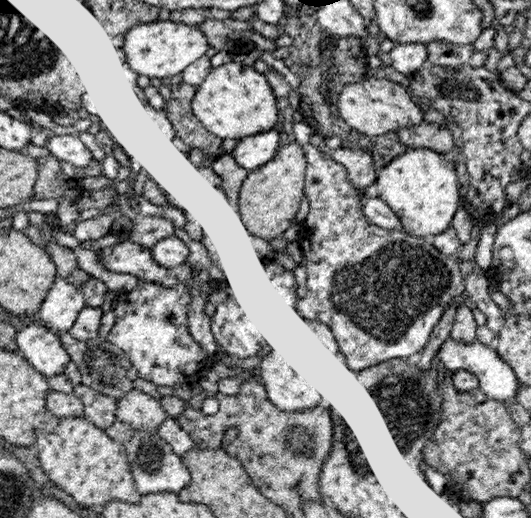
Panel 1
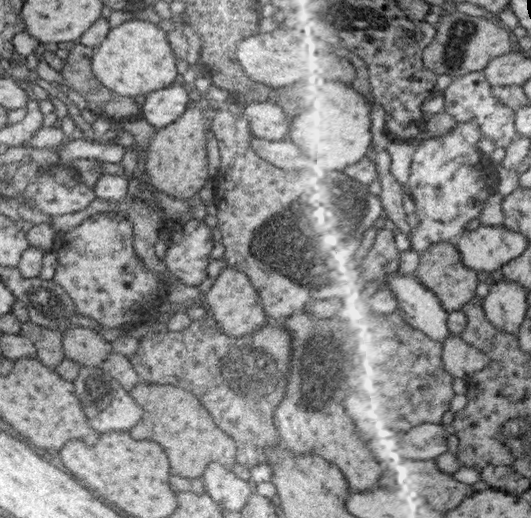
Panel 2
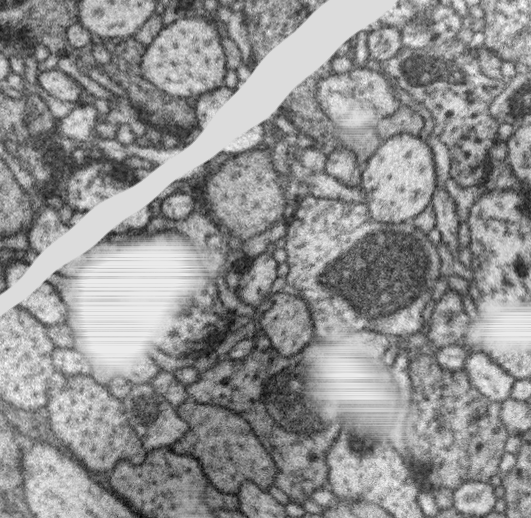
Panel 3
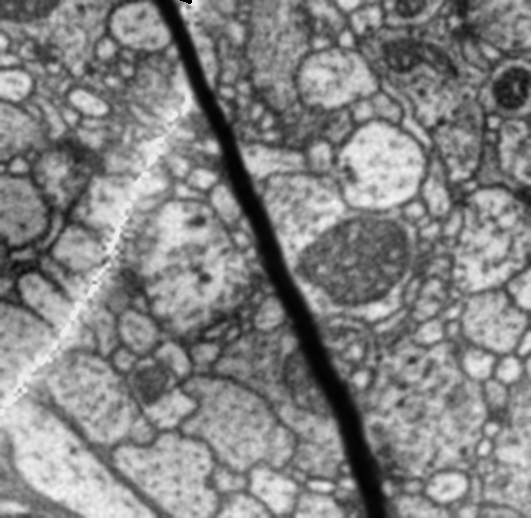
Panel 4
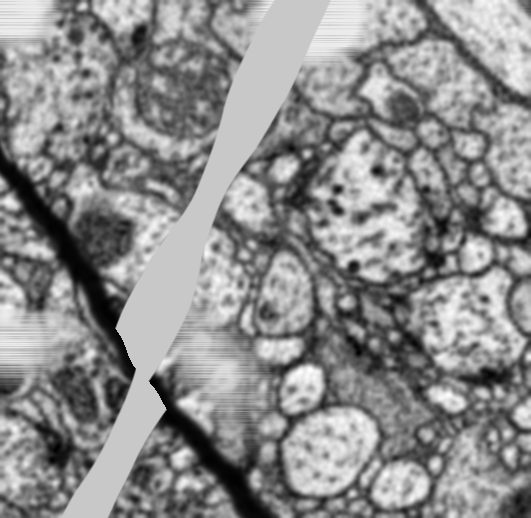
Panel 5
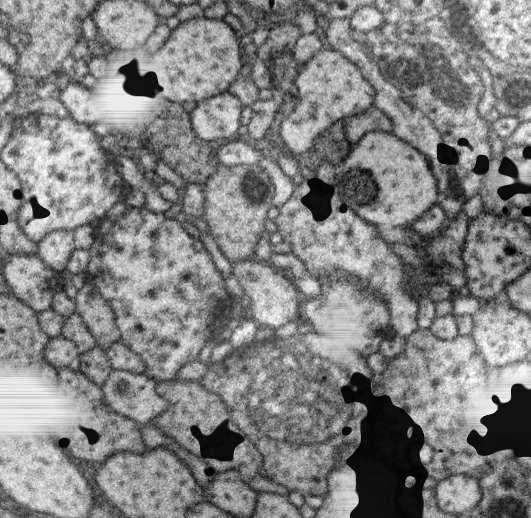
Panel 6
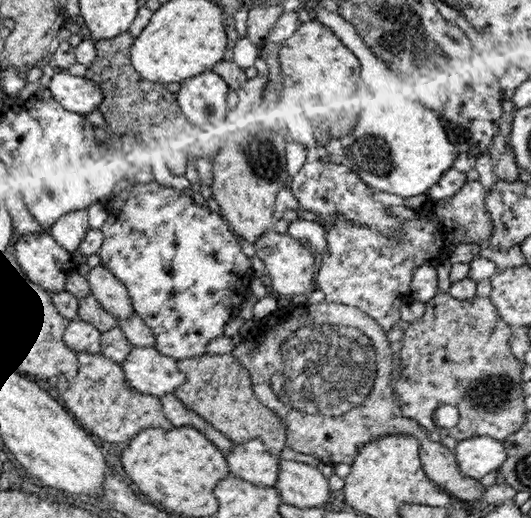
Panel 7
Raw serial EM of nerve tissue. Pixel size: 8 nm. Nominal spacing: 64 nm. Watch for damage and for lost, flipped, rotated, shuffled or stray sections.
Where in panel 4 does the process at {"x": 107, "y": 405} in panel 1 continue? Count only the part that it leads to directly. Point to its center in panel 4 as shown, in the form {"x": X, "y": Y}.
{"x": 98, "y": 319}

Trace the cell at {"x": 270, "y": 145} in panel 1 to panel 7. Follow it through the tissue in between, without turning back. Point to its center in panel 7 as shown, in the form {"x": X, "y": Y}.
{"x": 203, "y": 97}

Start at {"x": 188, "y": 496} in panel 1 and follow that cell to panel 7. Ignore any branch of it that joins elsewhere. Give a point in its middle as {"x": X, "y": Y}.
{"x": 217, "y": 388}

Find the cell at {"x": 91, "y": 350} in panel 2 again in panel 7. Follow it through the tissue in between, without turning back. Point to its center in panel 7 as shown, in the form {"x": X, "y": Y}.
{"x": 108, "y": 291}

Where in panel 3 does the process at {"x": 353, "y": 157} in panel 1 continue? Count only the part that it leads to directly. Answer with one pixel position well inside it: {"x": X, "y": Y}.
{"x": 341, "y": 165}

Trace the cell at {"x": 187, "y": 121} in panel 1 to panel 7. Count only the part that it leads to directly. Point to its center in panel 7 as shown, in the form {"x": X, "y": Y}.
{"x": 129, "y": 102}

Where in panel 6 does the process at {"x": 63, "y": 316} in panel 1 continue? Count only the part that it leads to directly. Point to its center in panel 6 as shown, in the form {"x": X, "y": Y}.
{"x": 54, "y": 249}

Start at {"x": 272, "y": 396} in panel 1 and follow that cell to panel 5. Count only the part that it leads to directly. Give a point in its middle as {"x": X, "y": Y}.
{"x": 245, "y": 198}

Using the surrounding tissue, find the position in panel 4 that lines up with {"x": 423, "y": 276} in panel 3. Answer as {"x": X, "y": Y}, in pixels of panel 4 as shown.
{"x": 405, "y": 261}

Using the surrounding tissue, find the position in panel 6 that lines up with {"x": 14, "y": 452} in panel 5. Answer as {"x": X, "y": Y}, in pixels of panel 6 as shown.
{"x": 504, "y": 20}

